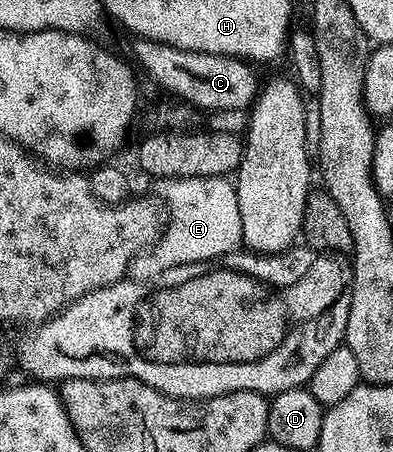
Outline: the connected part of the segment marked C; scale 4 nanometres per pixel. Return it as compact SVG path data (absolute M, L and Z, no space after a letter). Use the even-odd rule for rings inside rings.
M151 39L133 40L130 51L134 54L133 62L146 70L146 75L154 83L159 83L170 95L175 95L175 100L189 105L199 112L202 111L242 111L253 104L258 97L260 82L254 76L255 68L245 59L236 59L233 55L213 55L212 53L200 53L199 51L189 51L188 49L176 49L167 43L157 43Z

